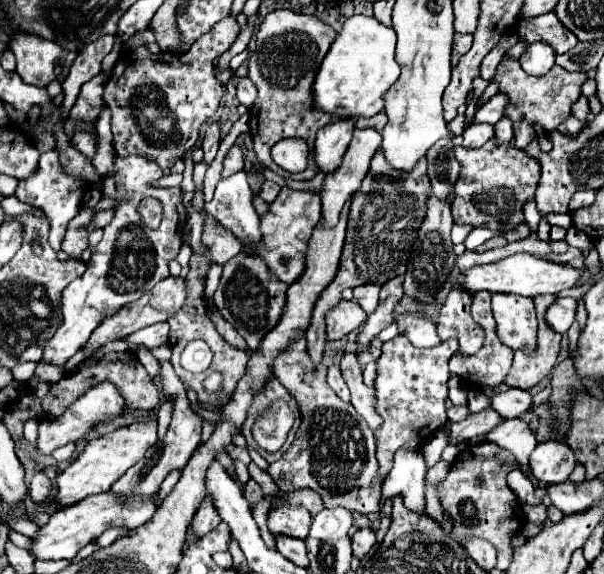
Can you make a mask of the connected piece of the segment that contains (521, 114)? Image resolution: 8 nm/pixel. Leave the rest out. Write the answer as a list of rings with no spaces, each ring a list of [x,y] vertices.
[[[502,59],[502,63],[498,65],[498,73],[494,77],[494,81],[500,85],[502,93],[508,93],[510,97],[510,105],[506,111],[506,117],[510,117],[514,121],[514,137],[516,137],[516,147],[526,149],[528,143],[532,143],[532,131],[534,131],[534,123],[540,123],[546,127],[546,131],[556,129],[560,123],[564,123],[570,115],[572,115],[572,105],[578,101],[580,97],[580,87],[584,85],[584,81],[588,79],[586,73],[578,73],[578,71],[566,71],[558,65],[554,65],[546,75],[542,77],[532,77],[528,75],[518,61],[514,59]]]

